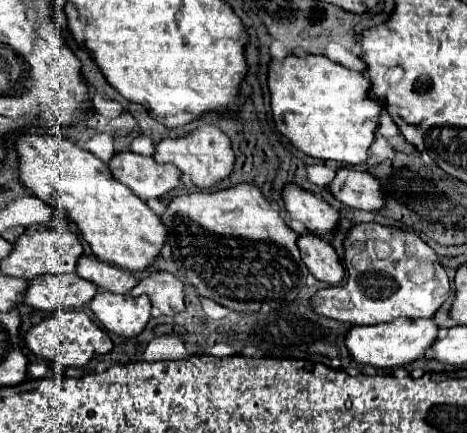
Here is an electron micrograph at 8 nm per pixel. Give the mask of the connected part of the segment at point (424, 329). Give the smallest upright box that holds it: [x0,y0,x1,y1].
[346,320,438,368]

